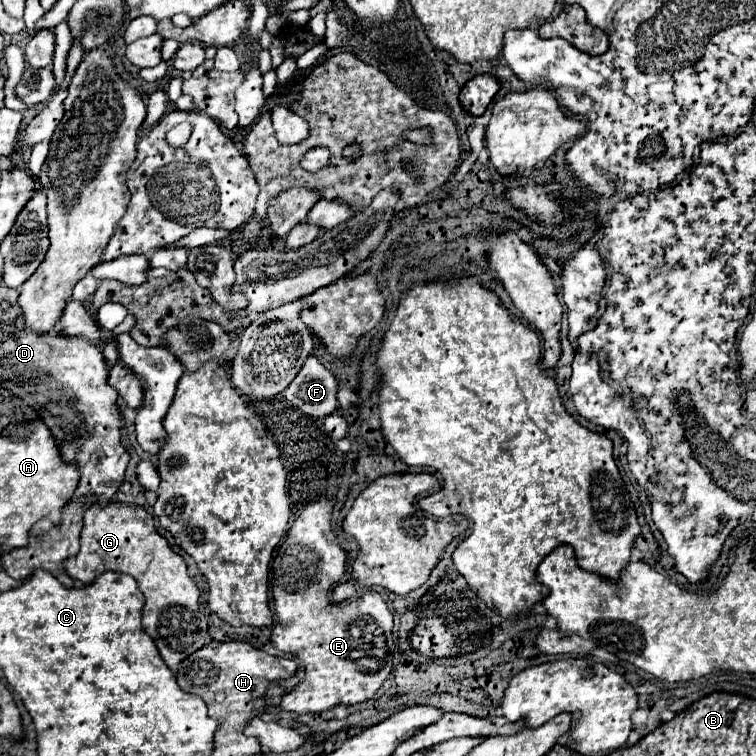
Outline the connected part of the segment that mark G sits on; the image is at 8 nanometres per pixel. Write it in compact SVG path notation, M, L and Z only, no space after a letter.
M97 502L85 510L85 524L81 532L81 550L65 560L67 574L81 582L93 584L105 571L131 574L145 594L143 628L155 640L165 664L179 670L179 664L207 644L207 624L199 608L199 588L187 576L185 560L175 554L167 540L155 530L153 516L147 510L111 502L99 506Z

